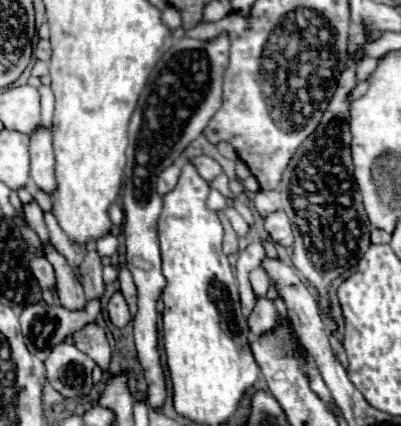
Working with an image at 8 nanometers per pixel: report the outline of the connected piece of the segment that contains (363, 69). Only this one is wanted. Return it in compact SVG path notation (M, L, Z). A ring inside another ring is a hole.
M364 58L360 64L358 64L358 78L360 80L366 80L374 68L378 68L378 60L376 58Z

